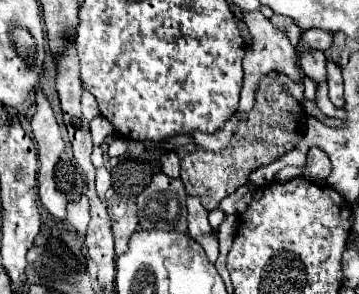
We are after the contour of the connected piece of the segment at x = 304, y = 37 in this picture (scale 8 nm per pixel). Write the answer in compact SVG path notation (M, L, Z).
M311 28L307 32L301 34L301 42L299 42L299 50L309 50L309 48L323 48L327 50L333 44L333 34L327 30L317 30Z

